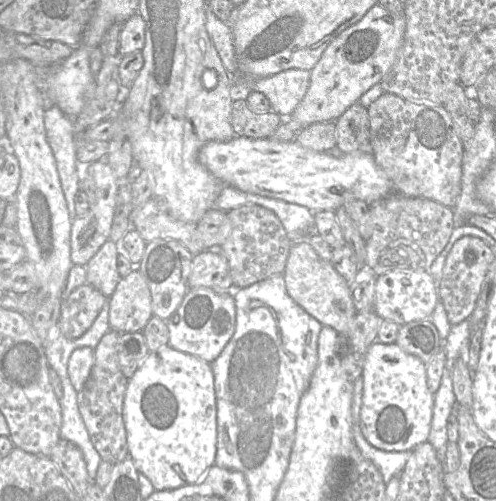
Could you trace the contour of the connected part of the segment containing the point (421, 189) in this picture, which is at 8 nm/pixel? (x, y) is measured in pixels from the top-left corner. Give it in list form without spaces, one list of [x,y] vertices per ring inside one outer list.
[[[385,92],[367,109],[371,152],[378,167],[391,180],[395,191],[406,196],[431,199],[453,208],[462,188],[464,145],[446,108],[441,104],[405,100]]]

